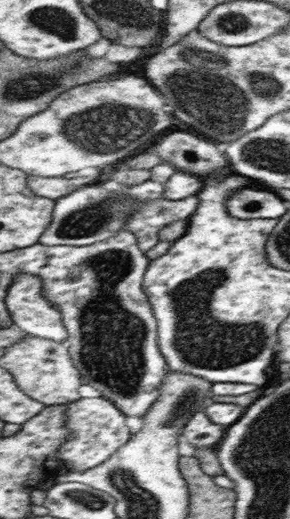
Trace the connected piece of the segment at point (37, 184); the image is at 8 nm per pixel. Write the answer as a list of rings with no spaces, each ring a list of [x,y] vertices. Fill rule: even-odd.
[[[96,175],[94,177],[73,177],[65,179],[63,177],[38,177],[26,176],[30,191],[34,195],[42,196],[54,201],[64,197],[71,191],[77,190],[82,185],[92,184],[97,181]]]

